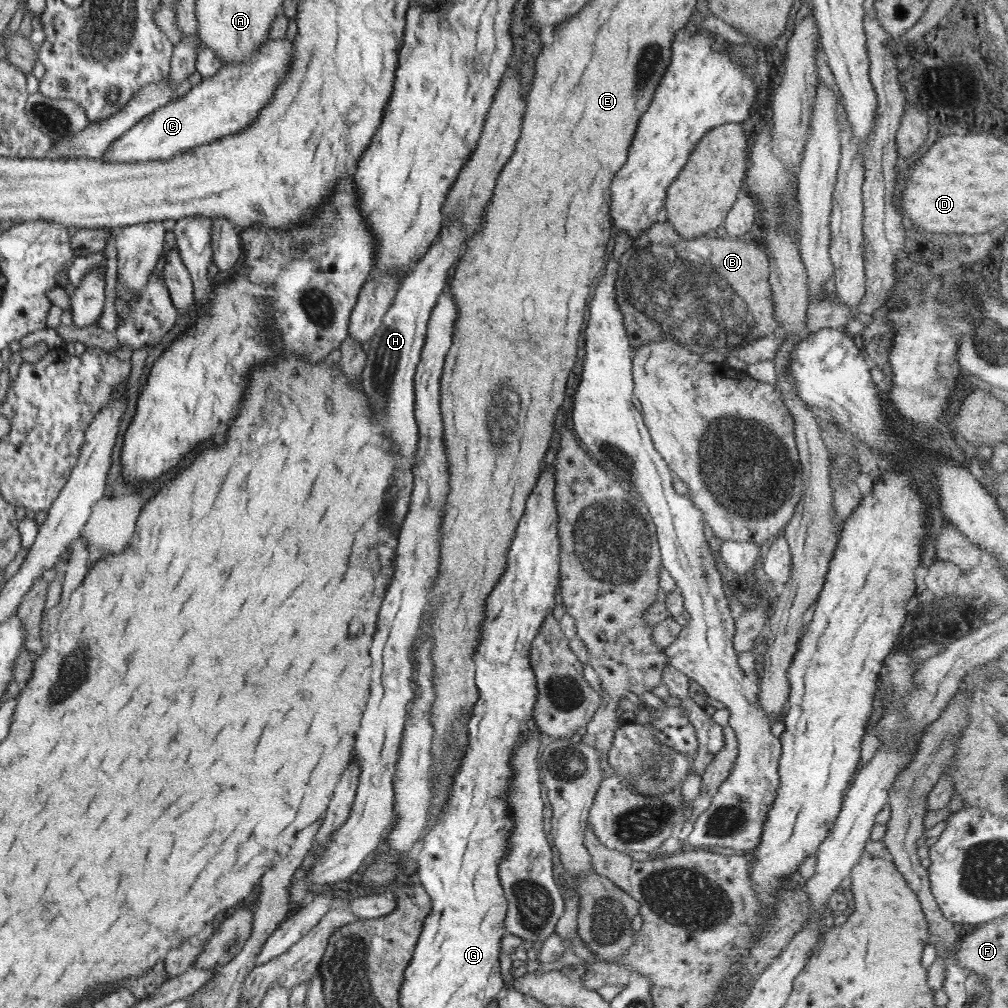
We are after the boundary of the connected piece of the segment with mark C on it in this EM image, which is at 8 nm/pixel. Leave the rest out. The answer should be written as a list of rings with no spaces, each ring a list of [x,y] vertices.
[[[285,38],[265,41],[241,65],[222,66],[212,77],[202,78],[176,101],[166,102],[140,118],[137,124],[109,144],[99,159],[107,163],[169,160],[191,148],[244,131],[268,103],[287,72],[291,48],[292,41]]]

